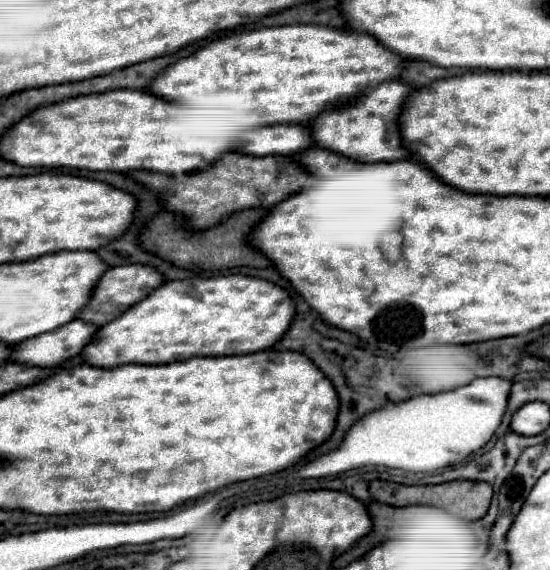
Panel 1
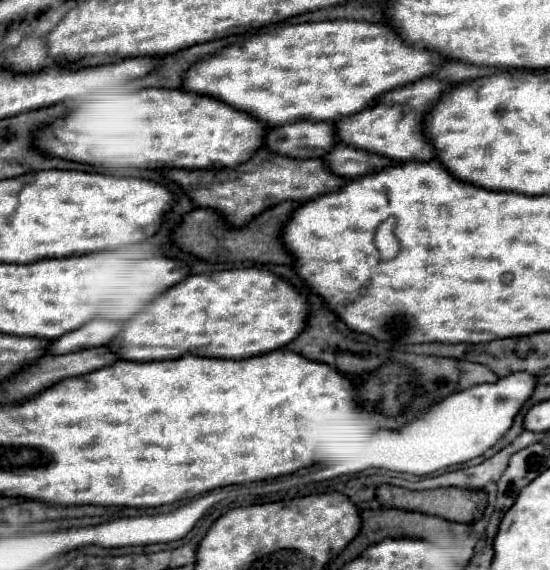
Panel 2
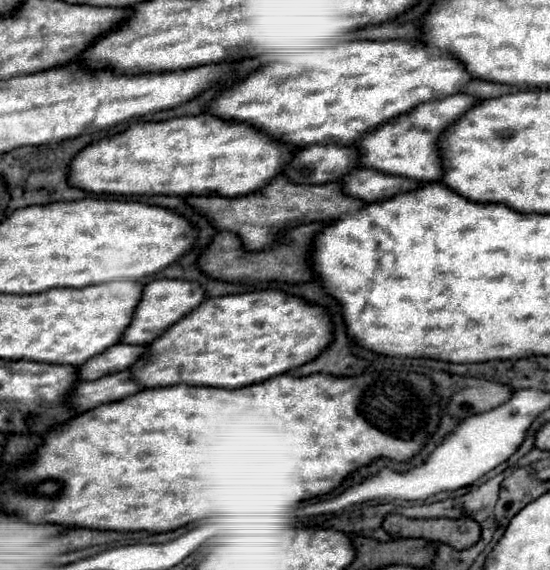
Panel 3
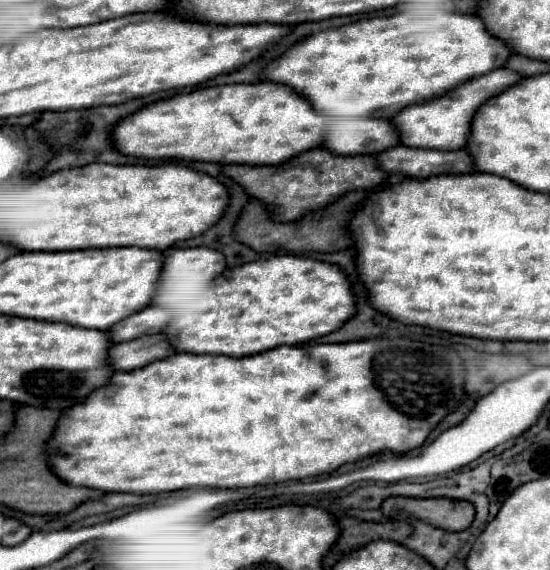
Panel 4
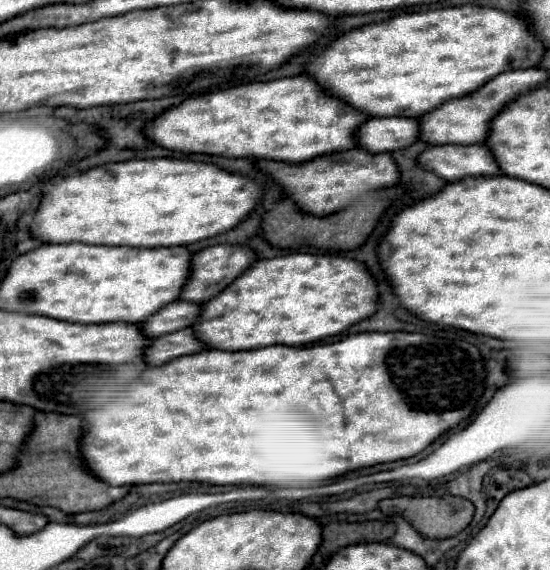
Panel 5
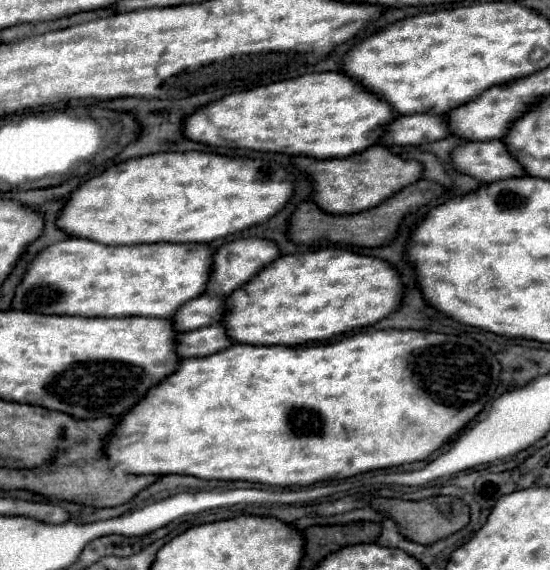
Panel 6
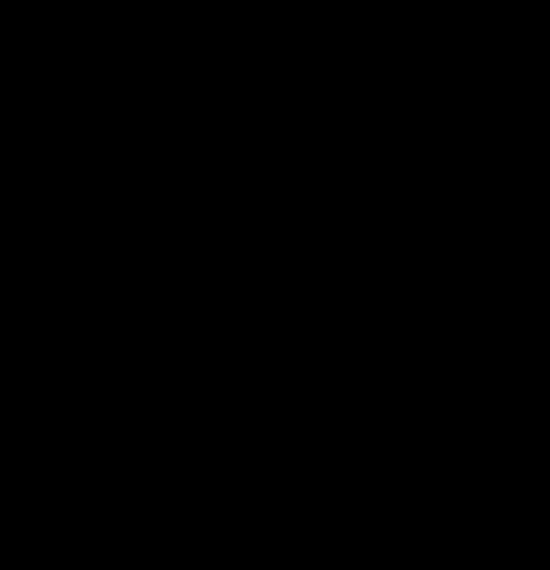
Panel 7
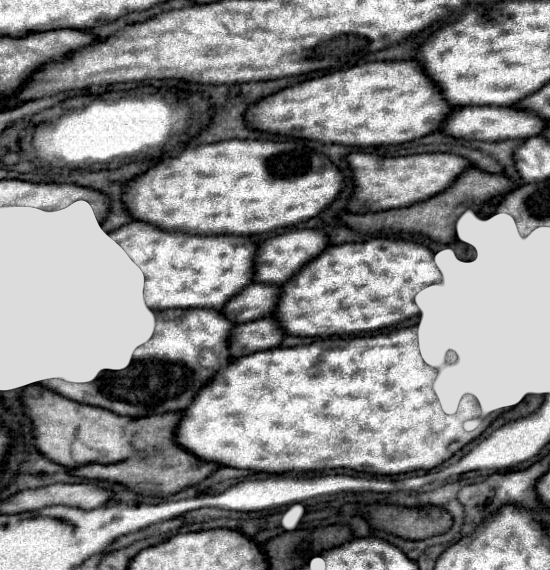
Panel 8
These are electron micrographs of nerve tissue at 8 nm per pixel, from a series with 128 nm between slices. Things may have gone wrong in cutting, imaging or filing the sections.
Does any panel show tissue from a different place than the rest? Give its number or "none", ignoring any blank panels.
none

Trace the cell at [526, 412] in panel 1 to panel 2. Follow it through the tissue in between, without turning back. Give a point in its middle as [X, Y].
[545, 416]

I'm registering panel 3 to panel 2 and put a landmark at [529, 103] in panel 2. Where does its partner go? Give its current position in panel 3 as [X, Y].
[519, 123]

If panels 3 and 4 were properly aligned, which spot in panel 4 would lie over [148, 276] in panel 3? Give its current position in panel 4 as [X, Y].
[154, 245]

